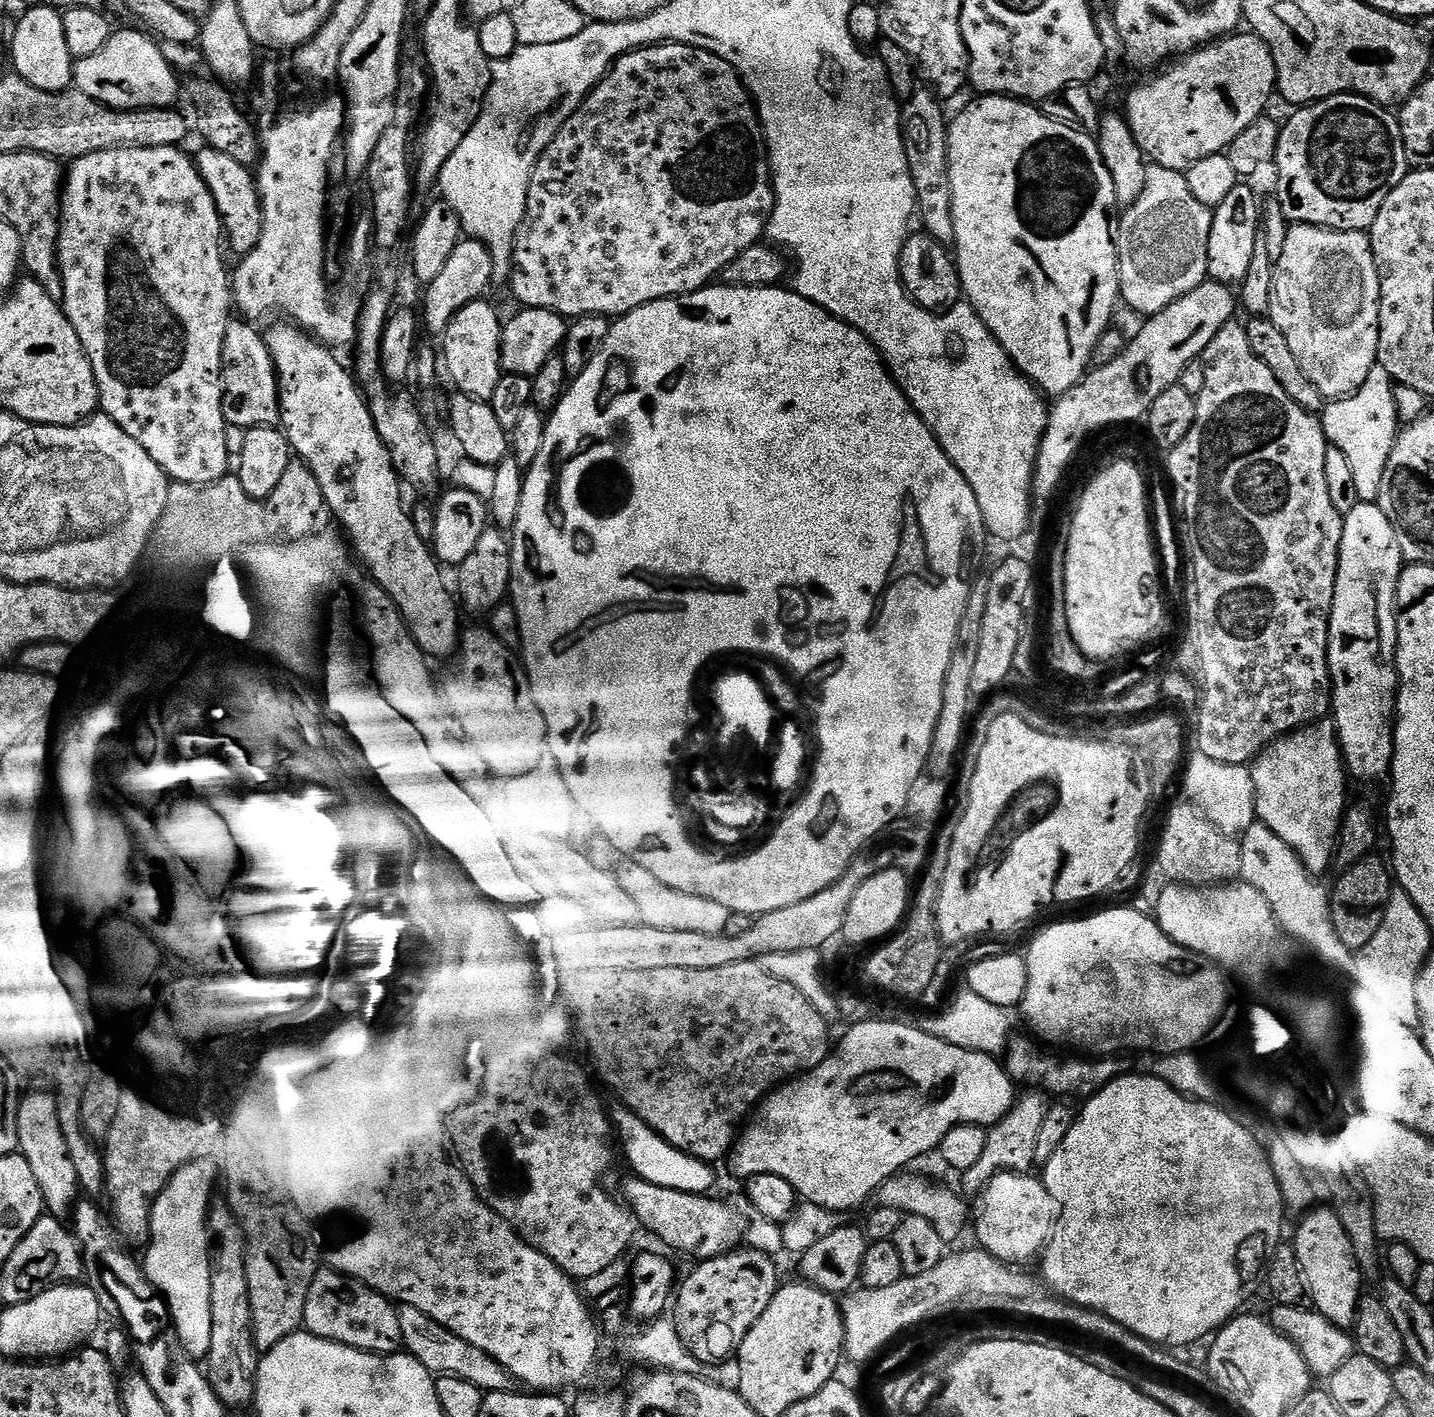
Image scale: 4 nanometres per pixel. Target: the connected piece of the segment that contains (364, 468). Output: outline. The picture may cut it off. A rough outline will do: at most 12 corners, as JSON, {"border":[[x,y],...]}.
{"border":[[266,332],[280,424],[432,658],[461,609],[339,355]]}

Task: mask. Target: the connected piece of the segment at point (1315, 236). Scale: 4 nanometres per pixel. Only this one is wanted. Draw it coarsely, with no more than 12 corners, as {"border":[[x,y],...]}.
{"border":[[1289,227],[1267,315],[1326,398],[1377,367],[1368,232]]}

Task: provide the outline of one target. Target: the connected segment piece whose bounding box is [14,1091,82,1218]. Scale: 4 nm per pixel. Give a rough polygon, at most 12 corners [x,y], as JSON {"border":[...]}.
{"border":[[51,1091],[15,1105],[19,1155],[64,1218],[82,1189]]}

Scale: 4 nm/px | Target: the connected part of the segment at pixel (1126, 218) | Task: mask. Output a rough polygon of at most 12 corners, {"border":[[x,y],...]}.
{"border":[[1155,162],[1114,228],[1147,318],[1209,279],[1213,209]]}

